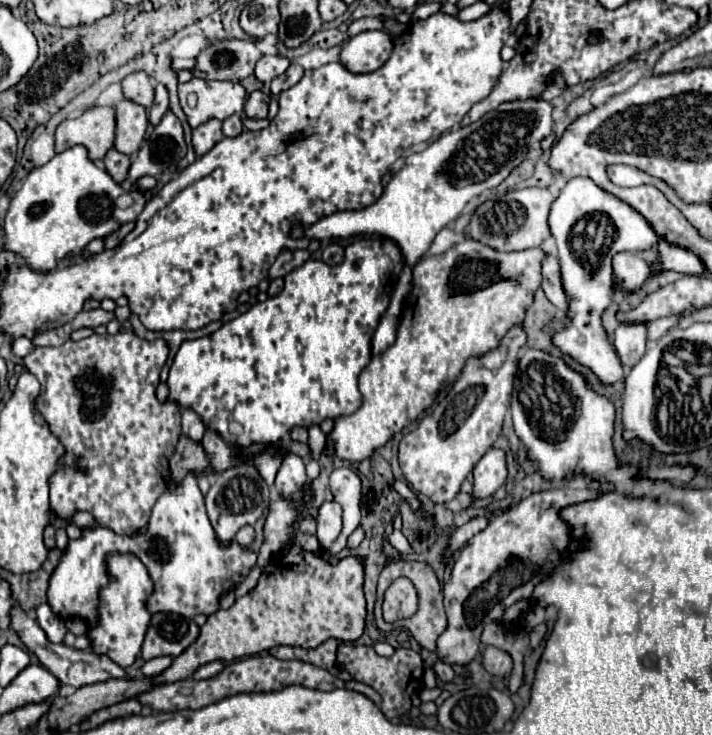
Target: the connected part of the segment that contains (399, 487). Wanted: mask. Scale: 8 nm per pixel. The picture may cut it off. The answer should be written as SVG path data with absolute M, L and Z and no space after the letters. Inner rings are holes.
M394 478L394 490L402 496L402 498L406 498L410 504L412 504L412 508L418 508L418 502L416 502L416 498L414 498L414 494L412 494L412 490L408 488L408 484L406 482L402 482L402 480L398 480L398 478Z

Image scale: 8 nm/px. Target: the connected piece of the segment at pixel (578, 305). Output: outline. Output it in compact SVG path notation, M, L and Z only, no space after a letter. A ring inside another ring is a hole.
M574 178L562 188L560 196L552 204L548 222L550 222L552 236L558 244L562 288L566 294L568 310L572 312L566 326L552 336L552 344L562 354L568 354L572 360L576 360L578 364L588 366L596 374L600 384L604 384L604 386L616 384L616 382L624 380L624 368L622 368L622 362L620 362L620 356L618 356L614 344L610 342L610 334L602 326L602 312L608 308L608 304L612 302L612 294L614 294L614 290L612 290L612 258L618 252L642 252L642 250L650 248L652 244L658 242L658 234L646 224L646 220L642 216L638 216L638 212L634 212L634 208L630 208L626 202L618 200L616 196L602 192L602 188L598 188L592 180L586 180L586 178ZM590 222L596 224L594 230L590 230Z

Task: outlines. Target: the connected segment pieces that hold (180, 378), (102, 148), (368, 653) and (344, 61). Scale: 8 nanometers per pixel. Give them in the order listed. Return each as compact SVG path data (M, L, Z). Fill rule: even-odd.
M360 238L360 240L350 242L346 246L344 260L338 266L328 266L322 260L308 260L306 264L302 264L300 268L296 268L294 272L290 272L284 278L286 284L284 284L284 290L278 296L268 298L266 302L258 302L246 314L230 320L228 324L224 324L218 332L214 332L210 336L204 336L204 338L198 338L198 340L186 340L180 346L180 350L174 358L174 364L170 368L170 376L168 376L170 396L168 396L168 400L178 402L182 410L194 410L202 418L202 422L208 430L218 432L224 438L224 442L234 444L234 446L242 446L242 448L248 448L252 444L272 444L272 442L278 442L282 438L288 438L288 432L294 426L308 428L312 424L320 424L324 418L336 418L336 416L344 416L344 414L354 412L358 408L358 404L362 402L362 396L358 392L358 374L372 358L370 342L372 342L372 336L374 336L374 328L378 326L378 320L382 318L382 312L386 312L386 308L388 308L390 292L392 292L392 288L396 284L396 278L402 272L402 268L404 268L404 256L402 256L400 248L396 244L392 244L392 240L388 240L388 238L376 238L376 240ZM232 422L238 422L242 426L242 434L234 436L230 432Z
M90 108L74 120L64 120L56 130L56 152L64 152L76 144L88 150L90 160L102 160L114 146L114 108Z
M342 642L338 646L338 662L350 672L350 676L354 680L372 686L382 696L380 708L386 718L404 716L410 712L414 686L420 686L422 672L424 672L424 662L418 652L414 652L411 648L399 648L390 658L384 658L384 656L378 656L370 646ZM408 686L410 686L410 690L408 690Z
M362 32L342 44L340 64L352 74L376 72L386 64L392 52L392 38L388 32Z

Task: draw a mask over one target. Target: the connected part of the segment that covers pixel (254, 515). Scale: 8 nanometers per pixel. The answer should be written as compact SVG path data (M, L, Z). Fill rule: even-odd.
M242 464L238 468L230 468L222 472L216 478L216 484L212 484L210 492L206 494L208 518L220 542L232 542L236 532L246 524L254 526L264 516L268 504L270 504L270 488L262 480L258 470L252 468L250 464Z

